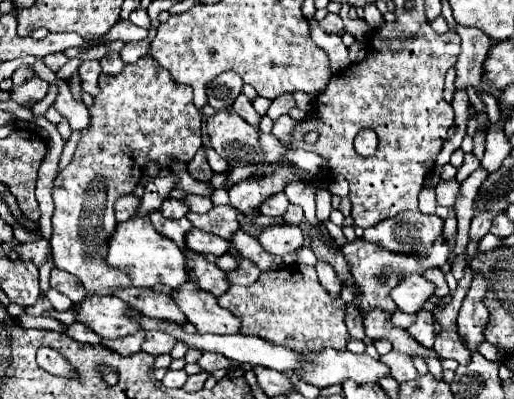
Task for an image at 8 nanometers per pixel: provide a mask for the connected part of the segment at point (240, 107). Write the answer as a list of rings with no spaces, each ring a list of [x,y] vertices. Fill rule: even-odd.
[[[239,94],[239,98],[233,102],[231,110],[233,110],[233,112],[237,112],[243,120],[247,120],[251,126],[259,128],[259,122],[261,122],[261,118],[263,118],[263,116],[253,108],[253,102],[251,102],[245,94]]]

